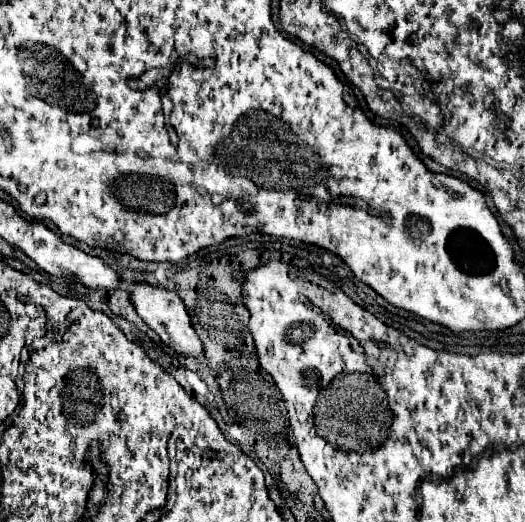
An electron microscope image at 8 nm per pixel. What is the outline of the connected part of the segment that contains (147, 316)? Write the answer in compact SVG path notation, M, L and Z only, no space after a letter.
M137 284L131 290L131 300L137 308L137 314L147 322L147 326L159 334L159 338L163 340L163 344L167 344L169 348L173 348L177 354L185 354L185 356L195 356L195 358L203 358L203 344L199 342L199 336L191 324L191 316L187 314L187 308L183 304L183 300L165 288L153 288L149 284Z

